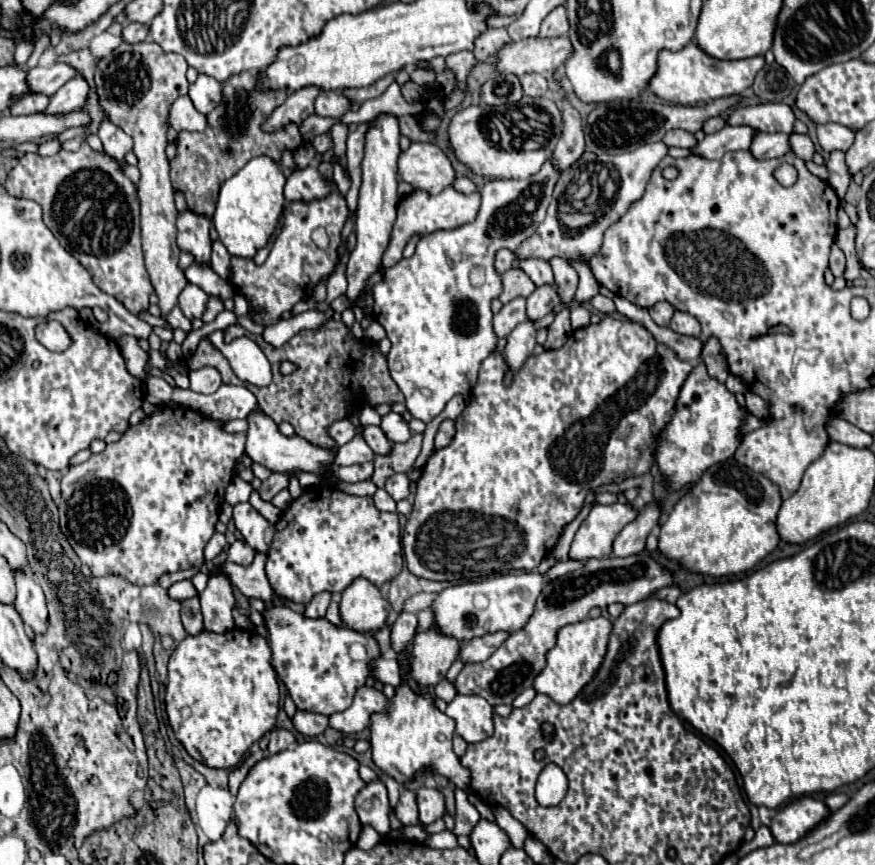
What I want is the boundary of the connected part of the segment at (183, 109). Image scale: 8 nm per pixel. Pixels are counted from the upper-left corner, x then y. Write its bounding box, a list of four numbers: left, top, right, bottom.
[170,96,206,132]

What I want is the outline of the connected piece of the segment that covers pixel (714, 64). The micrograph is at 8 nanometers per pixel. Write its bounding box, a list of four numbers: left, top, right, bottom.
[648,42,764,106]

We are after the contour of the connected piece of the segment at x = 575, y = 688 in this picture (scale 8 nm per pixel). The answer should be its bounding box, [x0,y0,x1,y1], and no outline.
[534,616,612,704]

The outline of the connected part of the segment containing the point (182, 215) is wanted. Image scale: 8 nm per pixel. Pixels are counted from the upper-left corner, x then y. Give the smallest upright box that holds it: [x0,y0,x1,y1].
[176,210,212,262]

